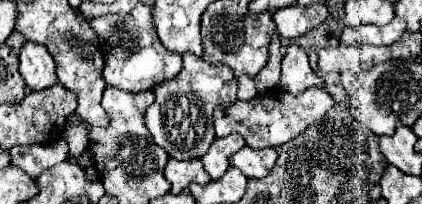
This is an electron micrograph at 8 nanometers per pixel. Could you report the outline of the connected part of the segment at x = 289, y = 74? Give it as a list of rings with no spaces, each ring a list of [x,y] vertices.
[[[291,45],[283,57],[281,87],[291,95],[299,95],[311,87],[323,87],[323,79],[311,69],[307,53],[297,45]]]

